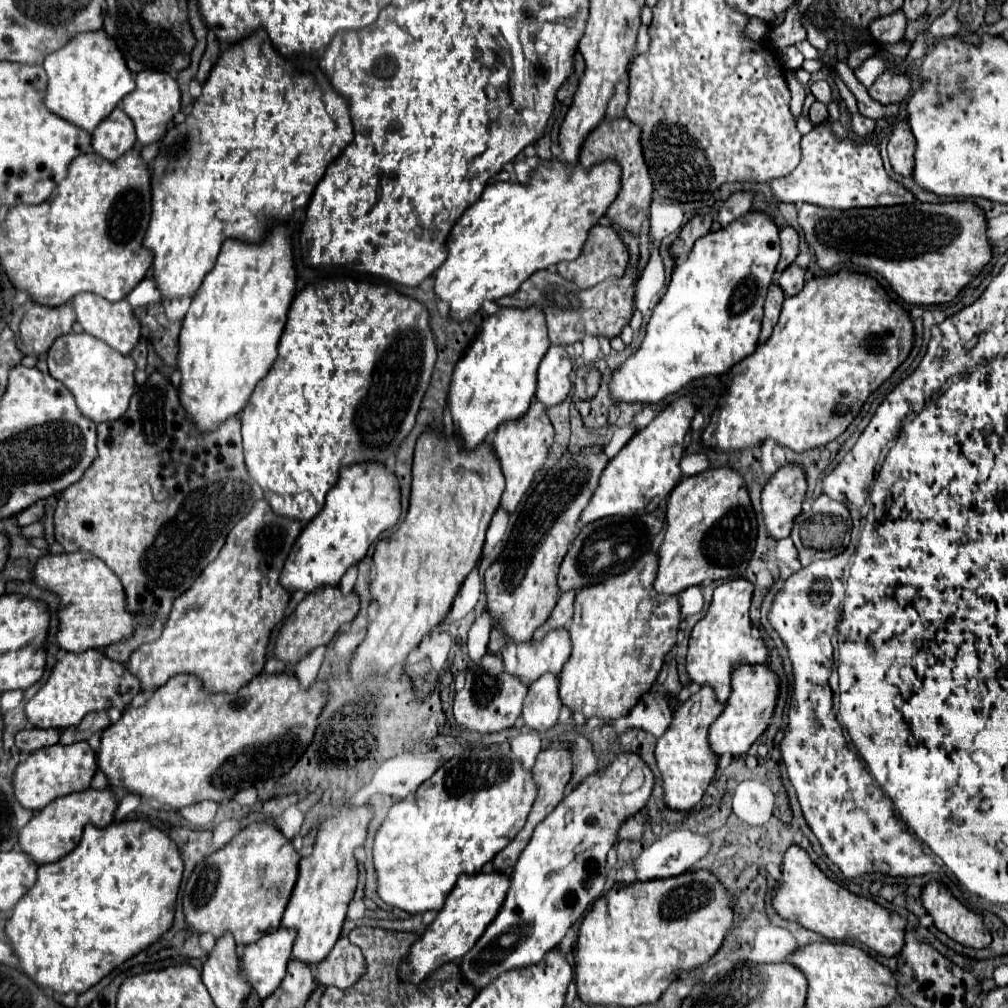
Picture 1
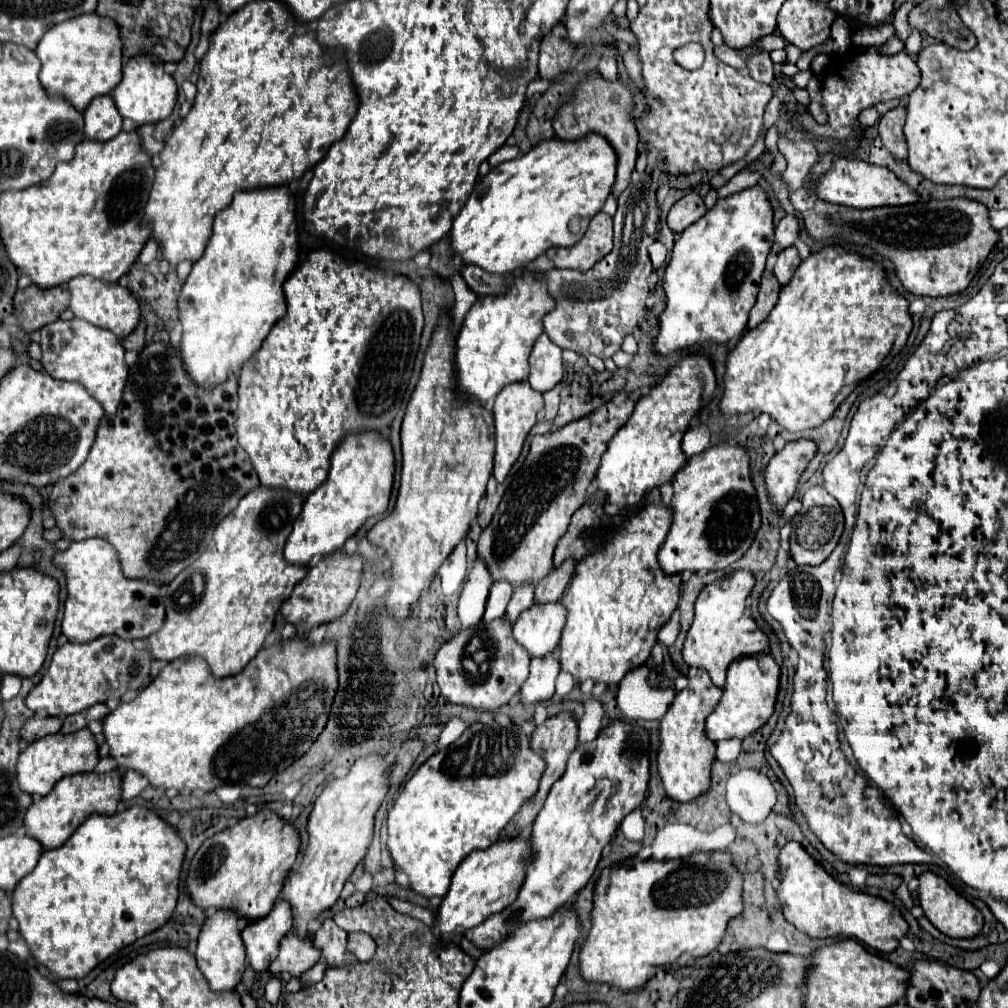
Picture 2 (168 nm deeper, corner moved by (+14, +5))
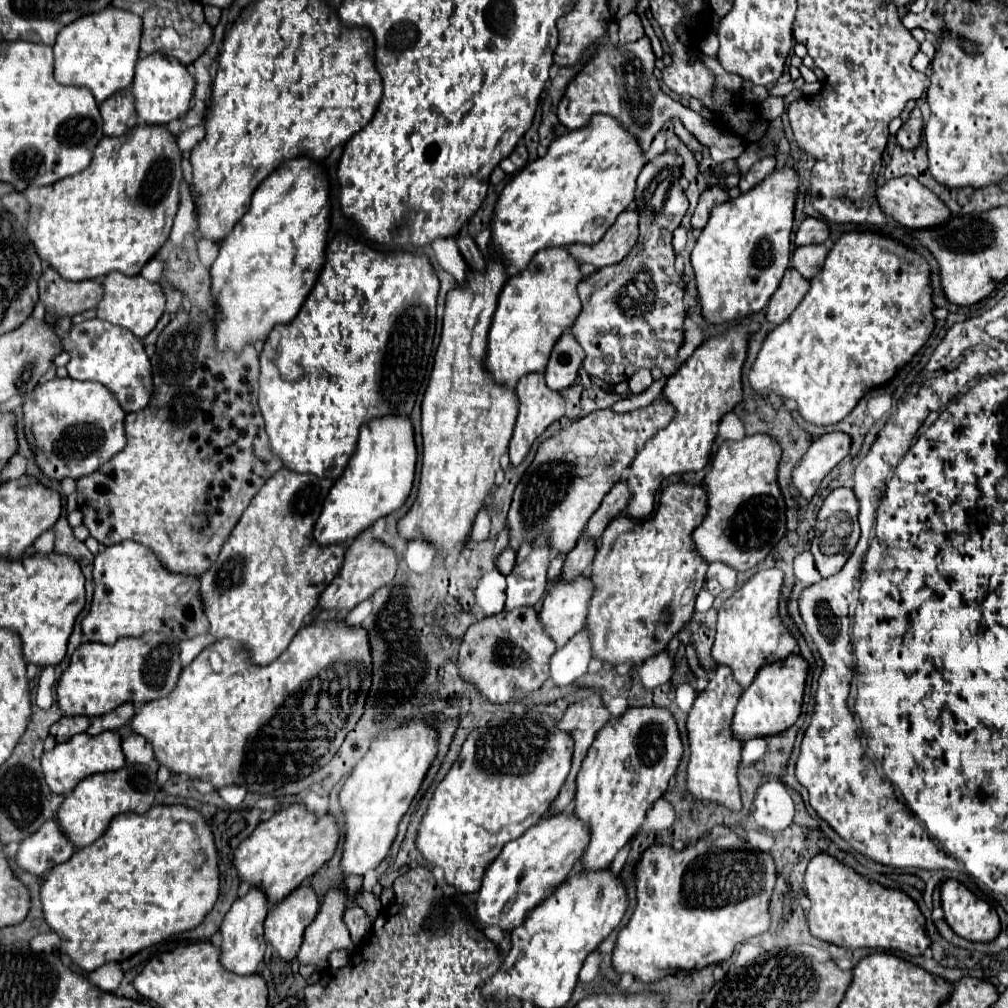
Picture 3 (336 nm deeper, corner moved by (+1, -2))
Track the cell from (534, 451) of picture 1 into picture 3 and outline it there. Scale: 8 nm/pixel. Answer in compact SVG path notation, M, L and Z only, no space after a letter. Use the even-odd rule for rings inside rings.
M528 373L526 377L522 377L516 385L516 393L520 399L520 413L514 425L514 435L510 439L510 461L512 465L522 463L522 459L526 457L530 445L536 441L536 437L540 437L548 425L552 425L554 421L558 421L564 415L564 399L558 391L552 391L546 381L544 381L544 373Z

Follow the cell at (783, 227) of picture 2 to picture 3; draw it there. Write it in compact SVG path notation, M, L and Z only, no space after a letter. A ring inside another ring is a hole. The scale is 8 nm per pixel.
M806 217L796 233L796 245L812 245L812 243L826 243L830 237L830 227L822 219Z

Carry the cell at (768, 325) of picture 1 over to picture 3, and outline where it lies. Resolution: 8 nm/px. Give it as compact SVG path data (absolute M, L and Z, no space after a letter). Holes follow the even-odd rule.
M788 269L784 273L778 291L770 299L766 319L774 325L784 323L790 317L790 313L800 305L806 291L808 291L808 281L796 269Z

